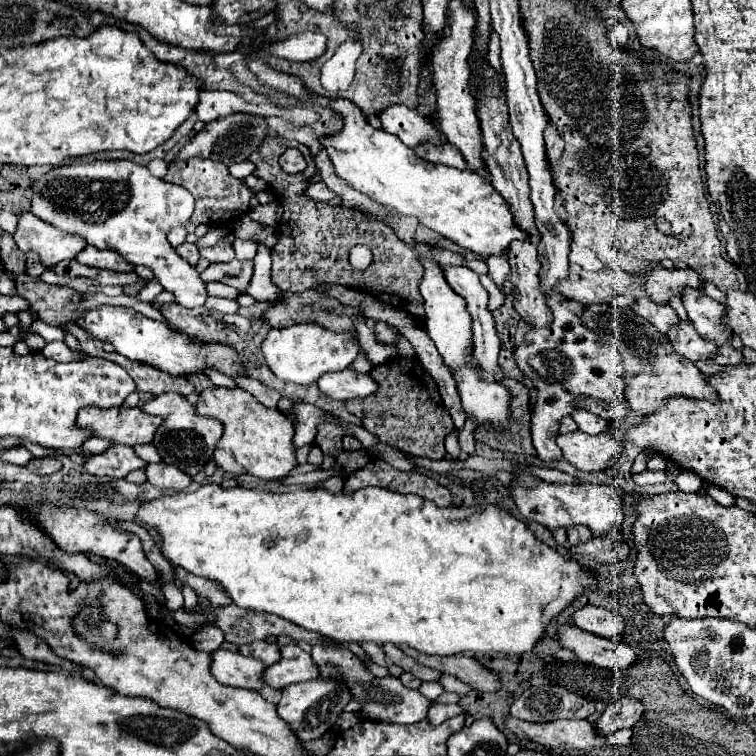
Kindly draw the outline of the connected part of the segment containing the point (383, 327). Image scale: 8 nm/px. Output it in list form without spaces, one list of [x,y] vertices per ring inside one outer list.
[[[376,320],[376,322],[374,322],[374,338],[376,338],[378,344],[396,346],[396,342],[398,342],[398,338],[400,338],[400,332],[398,332],[394,326]]]

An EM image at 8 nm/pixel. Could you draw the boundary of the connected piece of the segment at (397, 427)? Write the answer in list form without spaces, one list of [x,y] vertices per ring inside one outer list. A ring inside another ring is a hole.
[[[402,360],[404,368],[392,368],[392,364],[376,366],[370,376],[376,378],[378,390],[362,400],[348,400],[346,408],[358,416],[368,432],[380,438],[384,444],[398,446],[402,452],[422,456],[430,460],[442,460],[444,438],[454,430],[448,410],[442,406],[440,392],[432,378],[426,378],[418,360]]]

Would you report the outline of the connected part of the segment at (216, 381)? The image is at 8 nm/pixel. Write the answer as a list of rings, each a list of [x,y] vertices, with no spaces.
[[[208,369],[205,371],[205,373],[215,386],[226,388],[237,387],[236,383],[232,380],[231,377],[226,376],[214,369]]]

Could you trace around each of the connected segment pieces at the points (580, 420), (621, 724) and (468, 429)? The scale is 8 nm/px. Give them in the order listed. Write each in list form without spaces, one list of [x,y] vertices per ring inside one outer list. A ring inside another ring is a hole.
[[[574,410],[572,412],[572,420],[578,424],[578,428],[586,434],[600,434],[606,430],[608,422],[596,414],[590,414],[586,410]]]
[[[620,698],[606,706],[604,714],[594,722],[594,728],[604,738],[612,736],[620,728],[632,728],[642,716],[642,704],[632,698]]]
[[[467,415],[464,428],[459,432],[458,442],[460,450],[466,452],[466,454],[472,454],[474,452],[474,437],[473,432],[476,425],[474,420]]]

